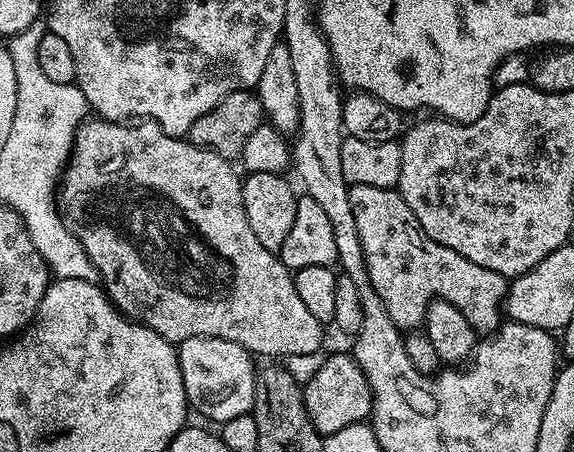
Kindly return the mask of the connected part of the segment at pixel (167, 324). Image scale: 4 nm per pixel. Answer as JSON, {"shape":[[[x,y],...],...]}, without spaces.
{"shape":[[[88,118],[79,125],[75,145],[71,148],[71,158],[63,169],[61,183],[57,189],[57,207],[63,218],[63,225],[77,237],[85,254],[89,254],[93,266],[97,266],[102,287],[112,304],[124,316],[134,318],[149,330],[161,334],[161,338],[170,340],[172,345],[178,346],[189,338],[212,336],[237,342],[246,352],[256,357],[286,358],[291,355],[319,352],[323,344],[324,325],[320,324],[317,318],[313,318],[305,302],[301,302],[301,294],[297,294],[292,269],[281,263],[276,253],[265,250],[265,246],[261,246],[261,241],[253,235],[253,230],[249,227],[249,218],[245,218],[243,180],[235,173],[235,166],[232,161],[218,156],[213,150],[192,144],[190,139],[165,134],[161,126],[152,120],[112,122],[102,118]]]}

